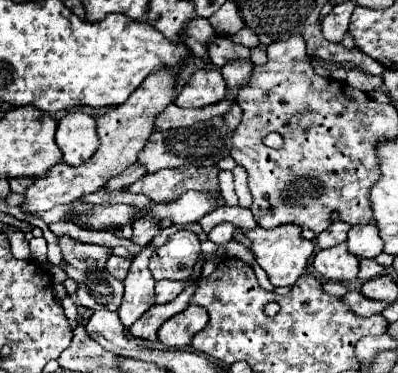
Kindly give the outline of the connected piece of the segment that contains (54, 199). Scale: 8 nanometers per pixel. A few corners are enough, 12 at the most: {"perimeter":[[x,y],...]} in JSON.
{"perimeter":[[160,69],[96,119],[98,149],[34,179],[20,209],[42,213],[130,167],[176,91]]}

